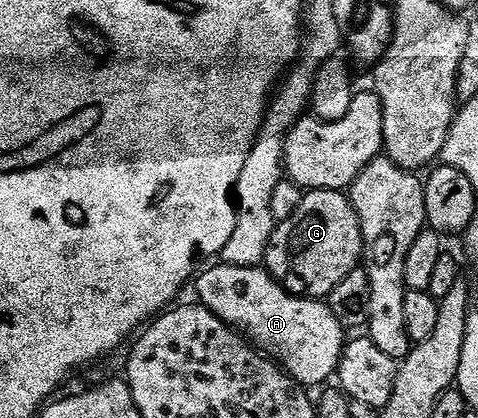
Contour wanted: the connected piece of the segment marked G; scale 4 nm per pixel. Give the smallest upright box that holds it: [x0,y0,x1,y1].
[265,190,363,299]

